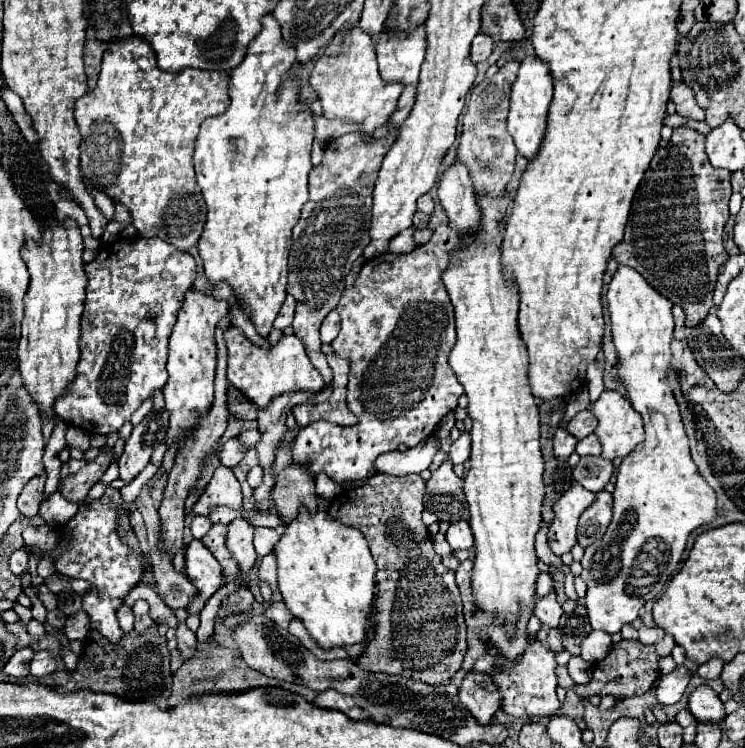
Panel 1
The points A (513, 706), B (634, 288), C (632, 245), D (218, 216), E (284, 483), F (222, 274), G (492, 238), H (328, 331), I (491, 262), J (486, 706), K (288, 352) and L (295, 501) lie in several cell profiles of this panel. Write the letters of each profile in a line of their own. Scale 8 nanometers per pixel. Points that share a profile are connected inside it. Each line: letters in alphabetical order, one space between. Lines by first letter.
A
B
C
D F
E L
G I
H
J
K

